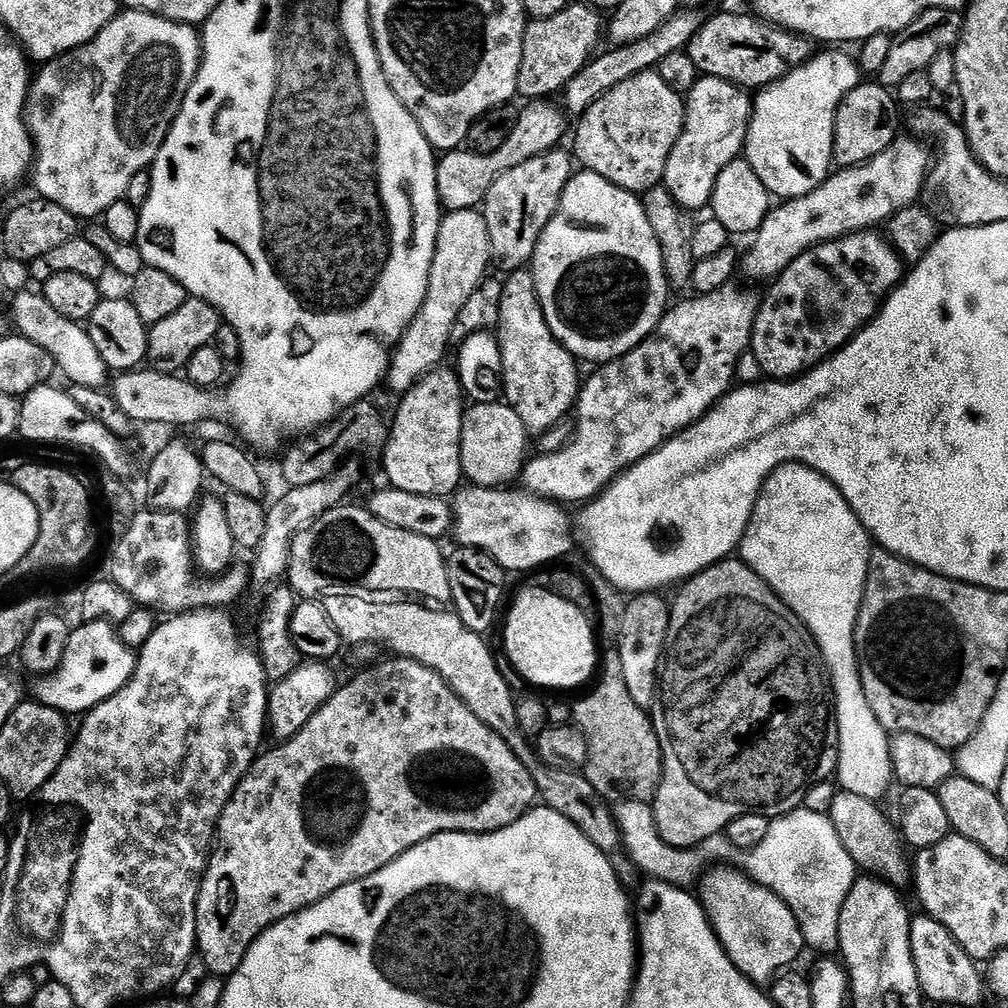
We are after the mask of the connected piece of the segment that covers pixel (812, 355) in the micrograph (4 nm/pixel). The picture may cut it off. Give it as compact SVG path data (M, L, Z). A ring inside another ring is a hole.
M855 230L839 238L820 243L808 249L807 252L802 253L798 258L794 258L788 263L788 267L785 268L779 276L775 277L773 284L776 285L769 290L768 297L766 297L765 300L761 299L759 301L756 310L756 320L752 324L752 342L750 345L751 352L758 358L758 362L762 365L763 371L765 373L768 372L767 375L769 377L791 378L797 374L803 374L817 362L831 356L832 353L839 350L843 344L847 344L848 341L879 312L881 304L887 300L893 288L901 283L902 277L906 272L905 261L892 246L887 235L882 234L882 236L879 236L879 234L874 231L876 230Z

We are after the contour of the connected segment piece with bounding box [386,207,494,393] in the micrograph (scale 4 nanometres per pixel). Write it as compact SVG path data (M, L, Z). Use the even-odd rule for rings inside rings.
M475 207L449 211L440 221L438 242L434 250L434 262L430 266L430 282L426 290L426 298L418 310L418 314L404 331L404 337L396 345L392 354L392 362L388 365L386 384L400 387L405 393L411 390L425 372L431 371L441 363L440 360L453 343L452 331L456 325L462 306L466 306L466 298L476 292L485 281L484 274L488 263L493 263L490 234L486 230L483 211Z

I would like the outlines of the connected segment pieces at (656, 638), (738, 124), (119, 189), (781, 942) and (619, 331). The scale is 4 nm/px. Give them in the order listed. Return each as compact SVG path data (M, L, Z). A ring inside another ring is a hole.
M652 590L633 595L628 600L626 614L620 623L620 634L618 637L618 647L620 649L620 657L622 658L622 674L626 678L626 688L630 690L630 696L634 698L634 702L638 702L645 710L651 709L652 705L656 702L658 677L660 675L660 659L664 653L664 643L666 642L666 634L668 633L670 604L667 599L664 601L660 596L663 595L657 594Z
M705 75L687 89L680 137L668 155L663 179L665 187L684 208L697 210L709 207L716 177L710 172L708 176L708 160L727 162L745 151L754 100L744 92L747 91L733 80Z
M136 6L133 12L117 11L112 17L112 21L101 28L91 40L84 44L77 45L61 51L59 56L47 61L40 73L35 73L28 90L28 106L26 109L26 119L28 130L32 133L32 146L34 149L34 167L30 172L30 180L36 183L35 190L41 197L52 199L56 203L61 203L66 210L70 211L77 218L92 216L95 212L104 214L109 206L116 199L125 195L127 188L131 186L132 179L140 171L147 169L156 158L156 151L164 143L164 135L168 133L168 127L172 125L173 118L178 114L182 102L186 98L188 88L194 82L196 71L200 69L200 57L202 55L202 36L196 32L191 23L175 19L167 14L161 14L156 10L145 10Z
M720 864L717 868L710 869L705 876L703 873L698 880L698 885L700 884L698 899L708 914L708 920L711 921L721 946L734 961L736 968L753 982L763 982L762 980L768 982L773 979L780 967L791 965L796 960L794 958L799 954L800 947L804 948L806 943L796 916L779 893L766 884L760 884L747 871L737 868L727 868L726 865Z
M580 170L569 180L560 199L560 205L556 208L556 213L552 215L550 222L538 238L538 246L534 250L530 261L530 271L542 302L542 308L546 314L549 331L554 333L560 339L561 344L581 361L607 362L616 359L623 352L627 352L631 345L637 343L638 335L636 336L636 331L643 324L649 323L648 325L652 326L657 324L664 317L664 313L670 304L670 299L668 300L670 285L668 283L668 272L664 268L662 246L656 237L654 226L650 224L650 218L644 209L643 199L637 193L629 192L627 188L623 188L621 184L615 184L613 180L609 180L599 170Z

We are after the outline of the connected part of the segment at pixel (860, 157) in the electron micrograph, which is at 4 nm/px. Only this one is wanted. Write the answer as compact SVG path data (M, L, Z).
M861 82L855 88L845 92L836 107L834 118L834 150L835 163L840 166L865 164L878 153L885 152L898 136L896 127L900 124L900 116L896 113L898 100L891 92L880 84Z

